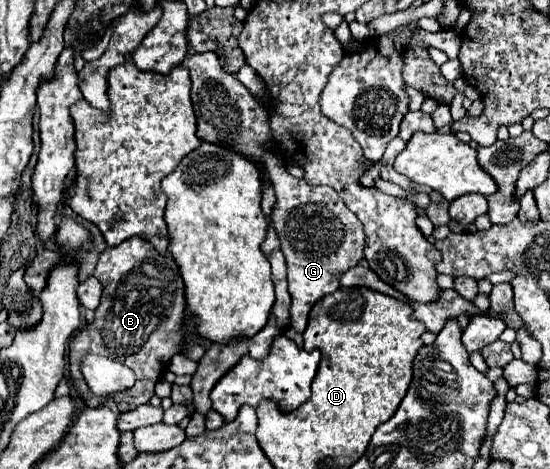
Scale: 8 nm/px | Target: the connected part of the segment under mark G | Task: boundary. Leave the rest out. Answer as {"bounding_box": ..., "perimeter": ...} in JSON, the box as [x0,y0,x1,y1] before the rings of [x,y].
{"bounding_box":[263,152,365,332],"perimeter":[[[271,152],[265,154],[263,166],[267,174],[271,176],[271,184],[277,196],[275,208],[271,210],[271,224],[277,230],[277,236],[281,240],[281,250],[287,260],[287,278],[289,278],[289,292],[291,292],[291,326],[297,332],[303,332],[307,326],[307,318],[311,308],[325,296],[333,294],[339,288],[339,276],[357,266],[363,258],[363,246],[365,246],[365,230],[361,226],[361,220],[341,202],[341,196],[331,186],[311,186],[295,176],[291,176],[287,170],[283,170],[283,164],[279,158],[275,158]]]}

